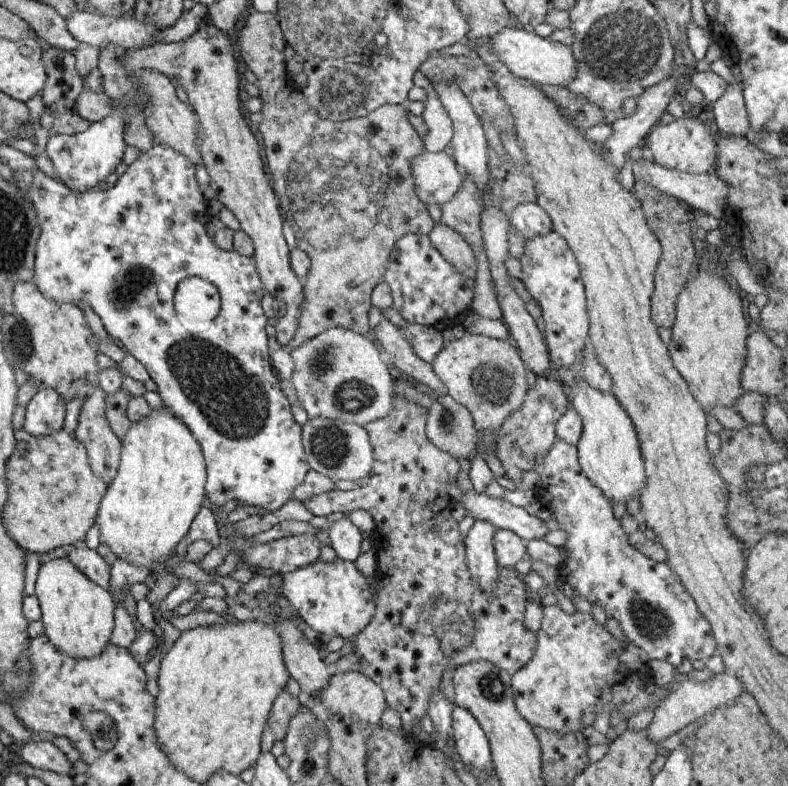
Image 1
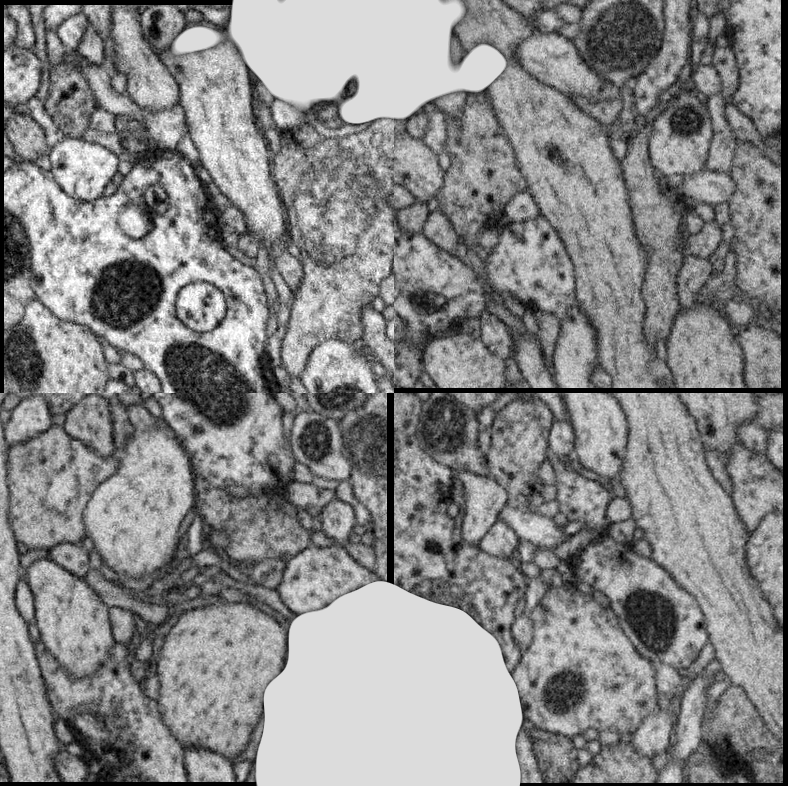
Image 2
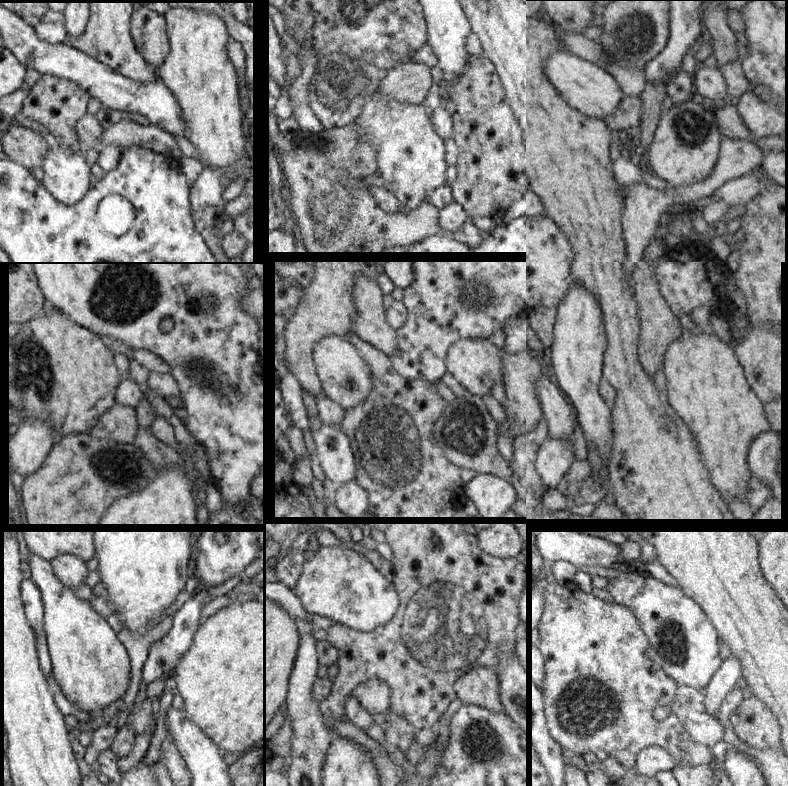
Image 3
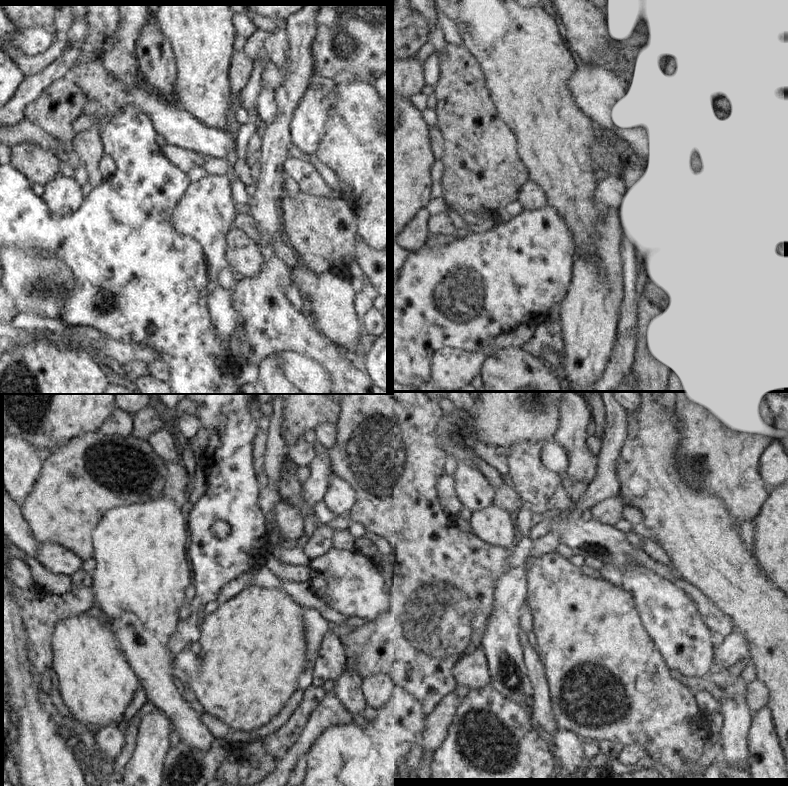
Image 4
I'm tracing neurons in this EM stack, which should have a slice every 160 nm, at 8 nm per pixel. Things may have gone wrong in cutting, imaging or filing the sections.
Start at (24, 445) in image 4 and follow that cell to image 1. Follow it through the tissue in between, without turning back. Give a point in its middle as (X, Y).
(45, 415)

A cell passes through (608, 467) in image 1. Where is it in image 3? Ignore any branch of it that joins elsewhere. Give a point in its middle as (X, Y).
(579, 341)

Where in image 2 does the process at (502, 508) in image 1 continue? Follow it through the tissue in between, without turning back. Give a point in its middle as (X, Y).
(543, 532)

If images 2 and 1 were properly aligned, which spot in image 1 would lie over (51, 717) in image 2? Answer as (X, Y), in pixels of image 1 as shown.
(59, 721)

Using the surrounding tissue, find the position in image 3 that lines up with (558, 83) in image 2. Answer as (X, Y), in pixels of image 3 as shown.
(563, 88)

